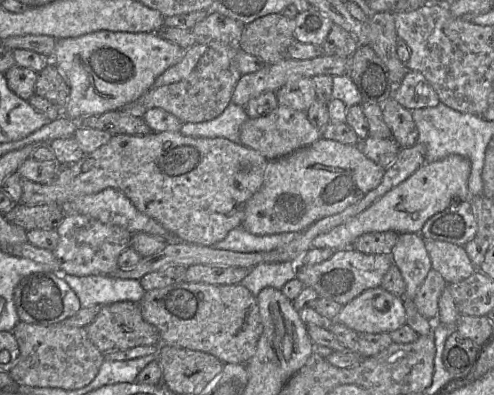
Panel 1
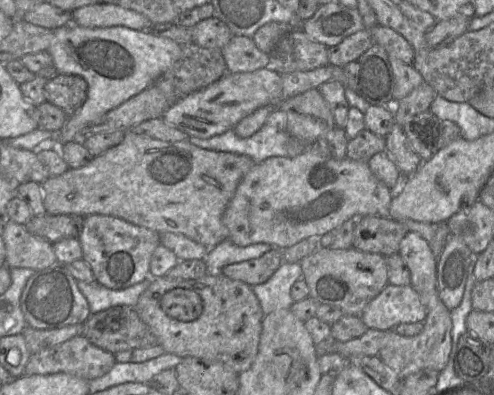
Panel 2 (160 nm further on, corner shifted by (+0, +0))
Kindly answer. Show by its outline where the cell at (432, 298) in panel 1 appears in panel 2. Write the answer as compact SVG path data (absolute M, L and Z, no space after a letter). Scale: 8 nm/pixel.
M451 233L447 236L446 245L437 258L436 288L440 300L450 311L461 303L477 257L462 238Z

